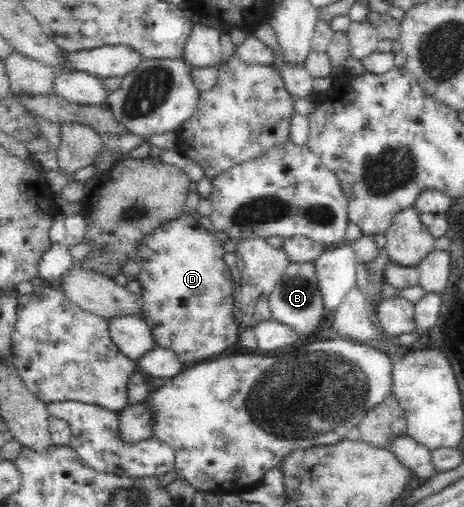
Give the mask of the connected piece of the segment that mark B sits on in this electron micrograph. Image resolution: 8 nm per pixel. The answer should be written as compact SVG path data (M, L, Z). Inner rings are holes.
M291 262L281 280L275 285L273 293L268 297L271 317L288 325L297 335L313 333L325 314L323 297L320 293L313 262Z

